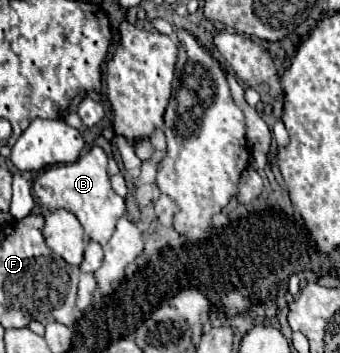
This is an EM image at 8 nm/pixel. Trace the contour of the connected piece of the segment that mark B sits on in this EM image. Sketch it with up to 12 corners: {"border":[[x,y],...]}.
{"border":[[97,145],[41,171],[33,193],[65,209],[87,237],[109,241],[125,199]]}

